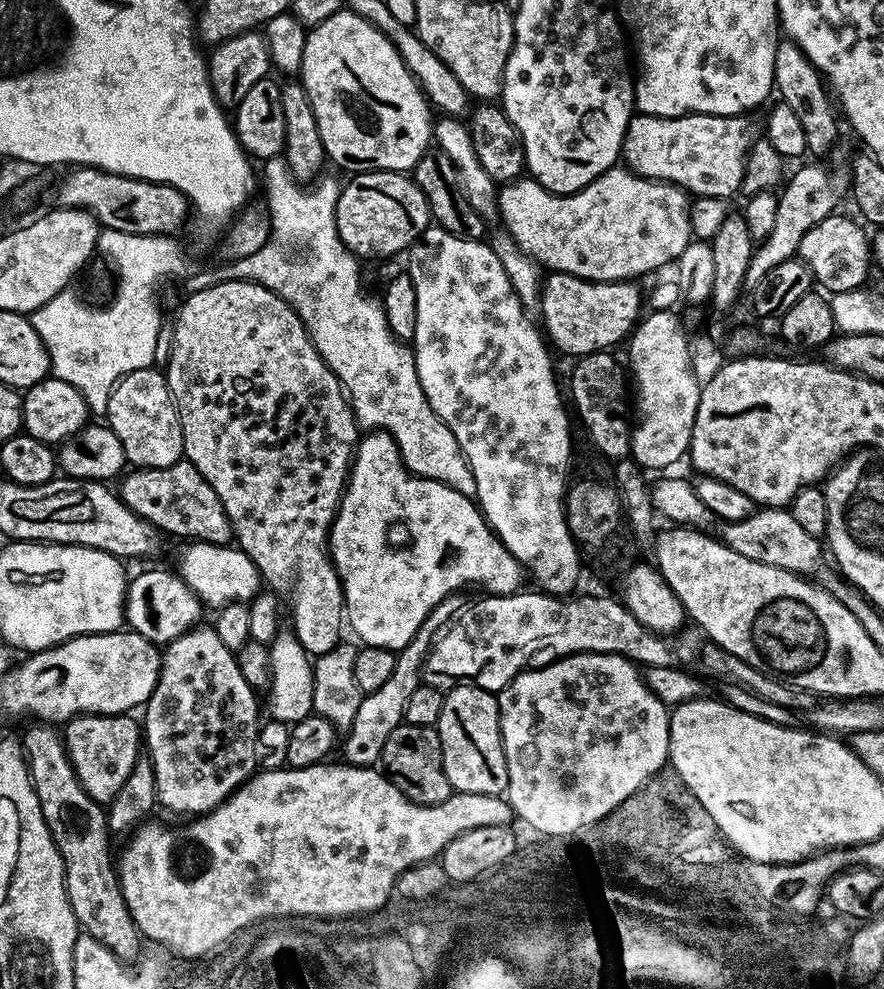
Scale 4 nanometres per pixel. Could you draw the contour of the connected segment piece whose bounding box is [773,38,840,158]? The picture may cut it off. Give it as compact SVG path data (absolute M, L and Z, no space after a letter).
M787 38L781 39L776 46L773 85L777 95L781 95L781 101L790 106L790 110L797 115L802 131L806 133L808 152L816 155L813 157L824 158L840 136L836 108L823 77L809 62L801 48Z

